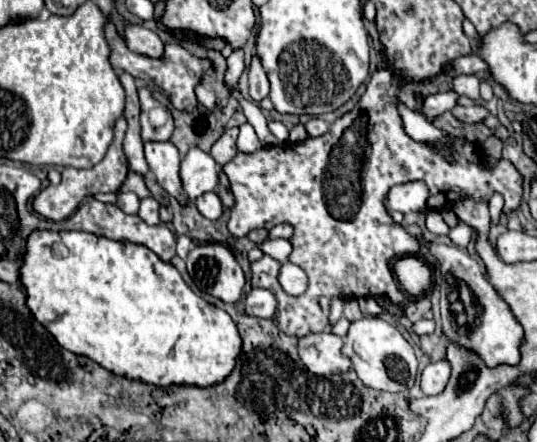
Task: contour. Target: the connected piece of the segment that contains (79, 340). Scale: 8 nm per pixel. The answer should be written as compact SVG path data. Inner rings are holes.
M35 229L27 237L19 275L19 283L27 293L25 303L29 305L29 311L45 325L57 343L71 353L87 355L115 375L159 387L173 383L209 387L221 383L235 367L241 337L231 317L193 293L175 265L161 261L151 249L85 231ZM55 243L61 243L67 249L65 257L53 253Z

